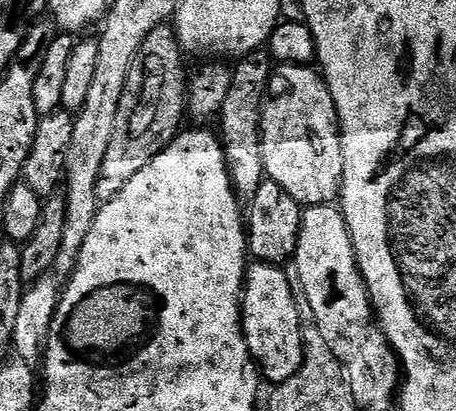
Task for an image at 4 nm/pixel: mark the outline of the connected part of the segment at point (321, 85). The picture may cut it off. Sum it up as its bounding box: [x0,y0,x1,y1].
[263,64,343,206]

